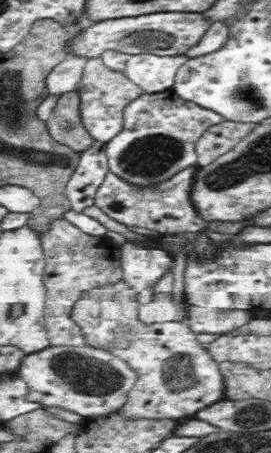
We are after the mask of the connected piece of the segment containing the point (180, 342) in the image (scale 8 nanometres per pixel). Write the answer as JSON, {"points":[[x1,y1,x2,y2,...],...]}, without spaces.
{"points":[[183,321,154,323,148,327,148,333,126,333,120,335,108,349,113,355,123,361,137,374,137,379,126,404,118,411,124,420,165,420,181,421,185,417,192,417,198,411,225,399,225,383,219,363,212,359,206,346,199,344,196,334]]}

